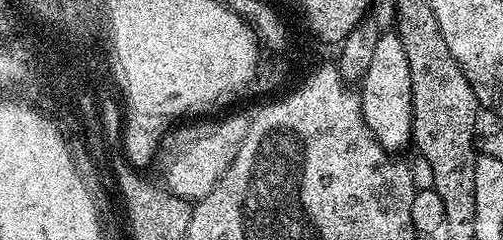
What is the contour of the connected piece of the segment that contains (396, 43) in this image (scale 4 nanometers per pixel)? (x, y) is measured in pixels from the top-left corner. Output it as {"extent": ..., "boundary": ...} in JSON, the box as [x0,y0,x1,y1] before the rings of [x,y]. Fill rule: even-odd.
{"extent":[359,30,413,152],"boundary":[[[396,30],[381,33],[372,54],[371,65],[359,83],[361,115],[386,151],[400,152],[400,147],[409,147],[413,138],[413,114],[411,113],[411,65],[407,65],[407,53],[403,53],[403,41]]]}

